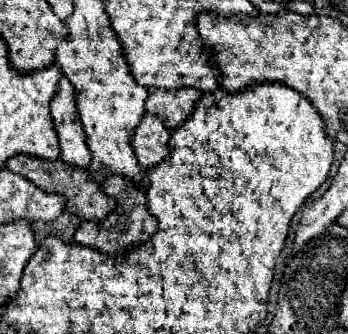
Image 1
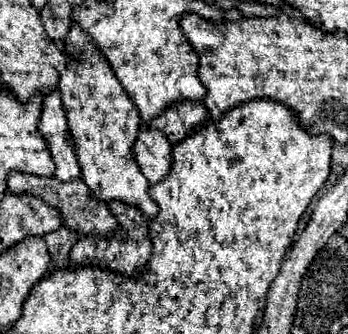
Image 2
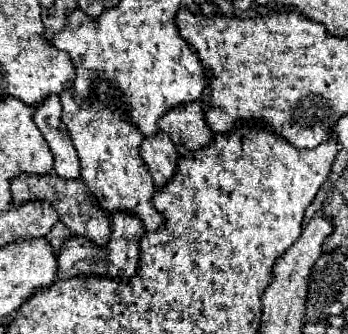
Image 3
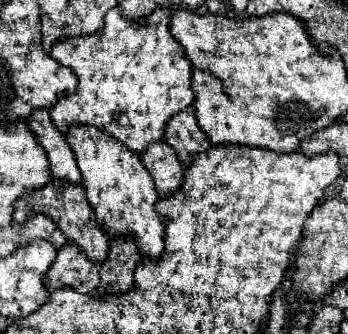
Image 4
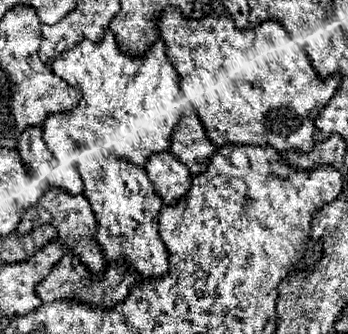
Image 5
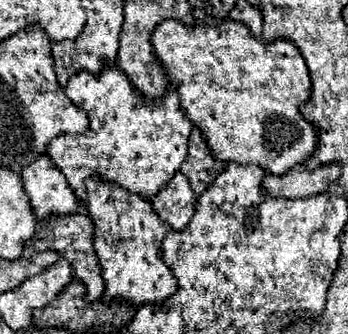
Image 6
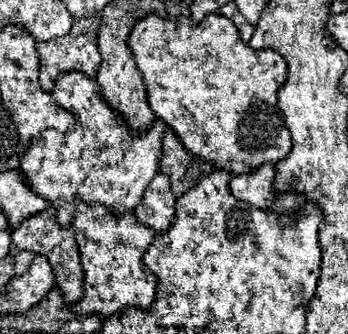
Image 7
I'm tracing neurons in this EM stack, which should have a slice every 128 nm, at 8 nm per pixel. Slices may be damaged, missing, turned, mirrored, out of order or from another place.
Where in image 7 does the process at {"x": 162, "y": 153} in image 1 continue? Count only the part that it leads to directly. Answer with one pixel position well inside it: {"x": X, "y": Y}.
{"x": 157, "y": 211}

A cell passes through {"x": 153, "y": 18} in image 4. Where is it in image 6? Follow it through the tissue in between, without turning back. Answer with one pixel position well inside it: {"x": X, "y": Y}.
{"x": 141, "y": 146}

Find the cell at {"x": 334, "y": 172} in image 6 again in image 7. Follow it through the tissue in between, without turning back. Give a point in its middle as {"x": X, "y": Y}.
{"x": 256, "y": 188}

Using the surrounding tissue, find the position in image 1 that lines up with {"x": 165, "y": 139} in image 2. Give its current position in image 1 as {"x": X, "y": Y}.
{"x": 166, "y": 133}

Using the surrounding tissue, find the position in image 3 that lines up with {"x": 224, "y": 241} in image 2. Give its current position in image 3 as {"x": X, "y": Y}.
{"x": 223, "y": 237}

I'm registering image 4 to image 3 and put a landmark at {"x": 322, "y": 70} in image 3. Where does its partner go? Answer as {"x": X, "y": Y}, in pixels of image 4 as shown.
{"x": 322, "y": 70}

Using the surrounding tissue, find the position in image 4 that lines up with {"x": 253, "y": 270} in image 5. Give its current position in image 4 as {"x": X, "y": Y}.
{"x": 250, "y": 271}

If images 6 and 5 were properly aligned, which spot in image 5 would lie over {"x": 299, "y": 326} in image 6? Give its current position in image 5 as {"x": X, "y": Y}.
{"x": 292, "y": 316}

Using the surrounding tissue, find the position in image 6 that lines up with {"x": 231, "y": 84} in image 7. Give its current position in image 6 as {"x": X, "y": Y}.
{"x": 245, "y": 87}

